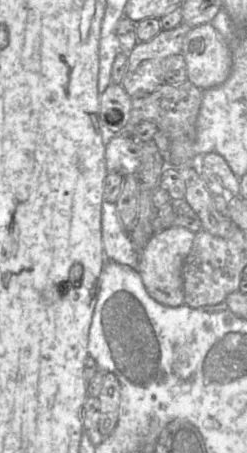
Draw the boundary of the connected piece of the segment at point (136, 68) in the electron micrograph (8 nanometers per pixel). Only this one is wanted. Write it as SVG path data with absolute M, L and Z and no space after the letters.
M180 24L174 29L164 30L153 39L146 42L138 42L134 49L128 54L128 69L121 85L131 98L139 98L154 92L165 82L165 61L176 54L182 53L185 36L192 28L186 24Z

